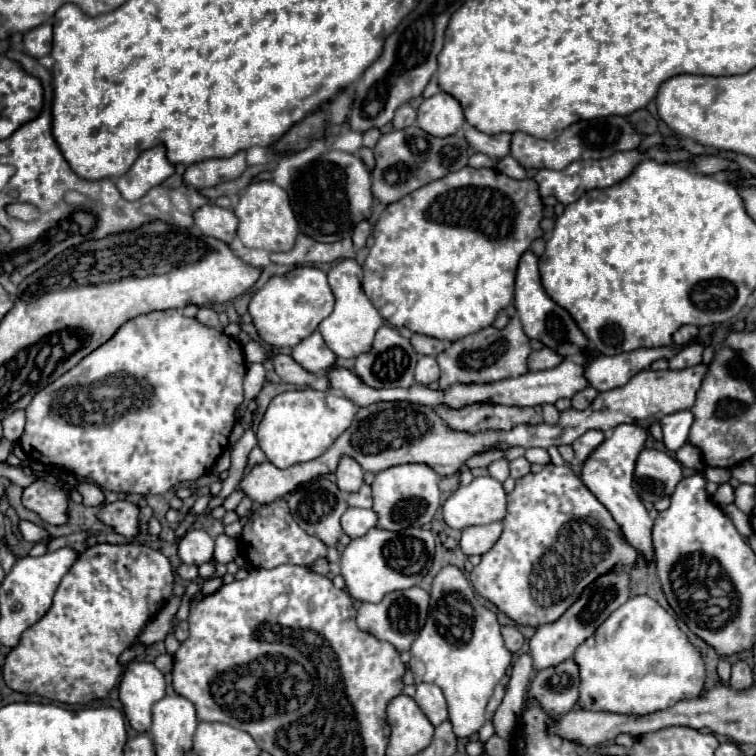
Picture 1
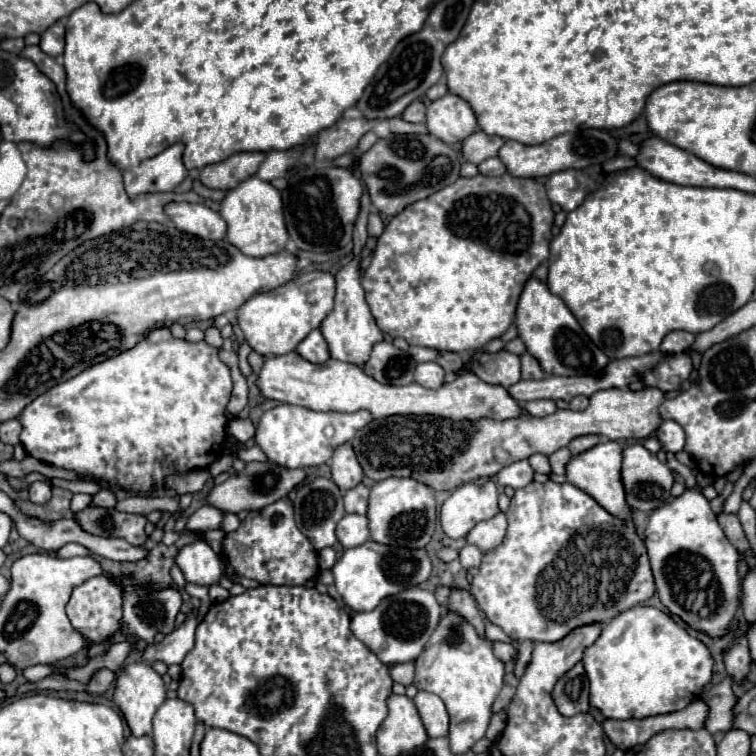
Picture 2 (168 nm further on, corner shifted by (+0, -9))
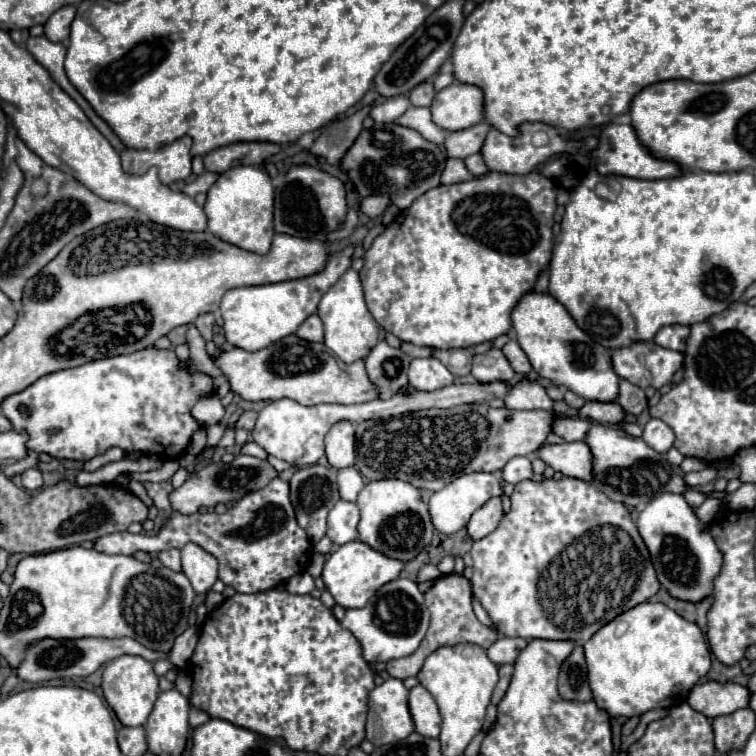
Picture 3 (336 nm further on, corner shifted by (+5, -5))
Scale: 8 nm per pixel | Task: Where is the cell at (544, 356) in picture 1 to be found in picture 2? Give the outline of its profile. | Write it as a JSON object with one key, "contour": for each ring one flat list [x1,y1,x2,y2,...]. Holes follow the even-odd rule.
{"contour":[[525,351,519,357,521,357,521,377,523,379,541,379,541,377,545,377,543,369,539,367,539,361,531,353]]}

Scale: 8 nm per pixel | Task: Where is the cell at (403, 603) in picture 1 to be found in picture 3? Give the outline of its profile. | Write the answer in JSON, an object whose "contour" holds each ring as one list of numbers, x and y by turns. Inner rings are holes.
{"contour":[[396,579,380,587,374,597,362,609,346,609,342,627,350,629,362,645,362,655,368,663,390,661,412,655,420,641,424,639,430,623,430,611,424,603,424,595,418,589,418,583,410,579]]}

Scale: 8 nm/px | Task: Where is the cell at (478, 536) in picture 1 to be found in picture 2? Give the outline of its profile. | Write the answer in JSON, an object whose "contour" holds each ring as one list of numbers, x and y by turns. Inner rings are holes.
{"contour":[[497,513,495,517,477,523,469,535,467,535,467,543,477,545,483,553,487,553,489,549,495,549,497,545,501,545,503,537,507,531,507,521,505,521,505,513]]}

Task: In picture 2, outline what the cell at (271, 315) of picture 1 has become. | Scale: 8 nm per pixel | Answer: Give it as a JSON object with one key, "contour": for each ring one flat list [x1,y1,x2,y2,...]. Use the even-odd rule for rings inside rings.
{"contour":[[327,271,301,273,293,281,273,291,249,297,237,309,237,325,243,331,243,337,249,343,249,347,259,355,269,357,273,353,289,353,289,349,295,349,307,337,309,331,321,325,325,313,333,309,333,297,335,277,331,273]]}

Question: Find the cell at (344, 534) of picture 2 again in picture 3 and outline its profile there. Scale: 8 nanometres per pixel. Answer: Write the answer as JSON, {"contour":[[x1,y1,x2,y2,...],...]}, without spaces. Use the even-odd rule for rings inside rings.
{"contour":[[338,501,328,515,328,533,326,535,336,545,354,541,358,539,358,519,360,519,360,511,356,503]]}

